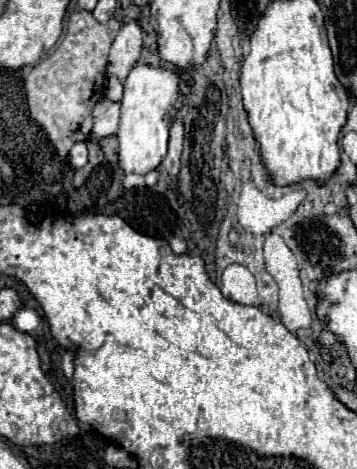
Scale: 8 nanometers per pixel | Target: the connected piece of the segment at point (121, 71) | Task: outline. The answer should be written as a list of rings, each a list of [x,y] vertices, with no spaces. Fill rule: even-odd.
[[[137,22],[125,24],[117,34],[117,38],[113,40],[107,72],[115,74],[123,82],[123,78],[127,78],[127,70],[139,60],[141,46],[143,46],[141,26]]]

